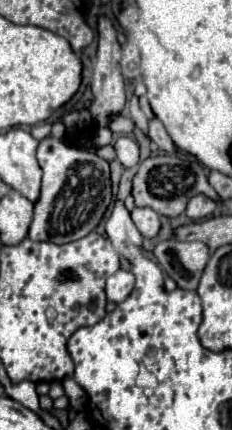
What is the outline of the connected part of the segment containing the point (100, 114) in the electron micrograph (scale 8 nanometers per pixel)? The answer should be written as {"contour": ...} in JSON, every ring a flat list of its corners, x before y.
{"contour":[[98,17,98,55,92,71,92,93,94,93,94,103,92,103,92,121,96,127,106,127,110,121,112,113,122,111,126,103,126,87,124,87,124,77,120,73,120,43,116,41,116,31,114,25,108,17]]}

